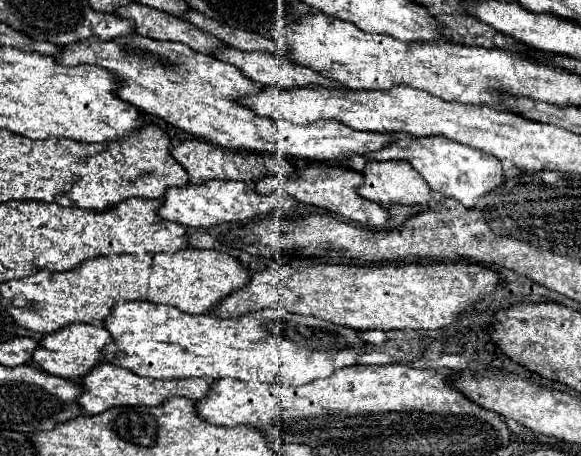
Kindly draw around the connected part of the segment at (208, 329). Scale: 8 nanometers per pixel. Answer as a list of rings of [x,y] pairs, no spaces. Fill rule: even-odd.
[[[132,301],[132,303],[118,303],[112,309],[112,313],[104,319],[104,325],[114,337],[114,341],[104,351],[106,361],[130,369],[140,377],[152,377],[152,379],[232,377],[240,381],[258,379],[258,381],[298,387],[304,383],[312,383],[316,379],[330,377],[336,369],[356,365],[358,357],[370,351],[370,343],[364,343],[360,331],[352,327],[334,325],[318,317],[288,313],[282,309],[260,309],[256,313],[246,313],[238,319],[220,319],[216,315],[188,315],[170,305]]]

